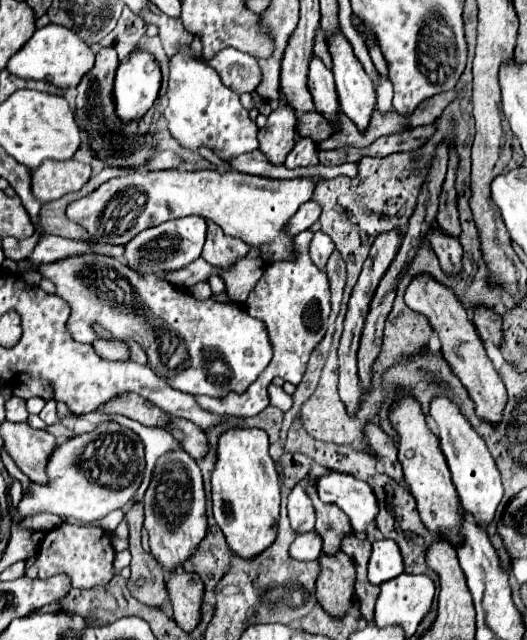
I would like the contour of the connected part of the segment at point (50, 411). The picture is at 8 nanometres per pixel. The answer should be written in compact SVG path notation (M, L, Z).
M54 400L46 402L46 406L44 406L44 408L42 408L42 412L40 412L40 418L42 418L42 420L46 420L46 424L48 424L48 426L58 422L58 414L56 414L56 402L54 402Z

